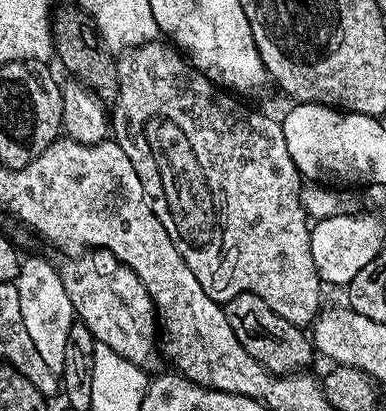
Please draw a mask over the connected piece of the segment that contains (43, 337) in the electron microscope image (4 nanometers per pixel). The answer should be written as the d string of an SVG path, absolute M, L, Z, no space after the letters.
M42 257L25 258L16 284L20 295L20 315L24 315L24 328L32 338L36 351L43 357L44 364L61 375L64 371L64 351L68 351L68 331L72 331L76 318L72 299L68 299L68 291L64 291L64 283L55 262L45 261Z

